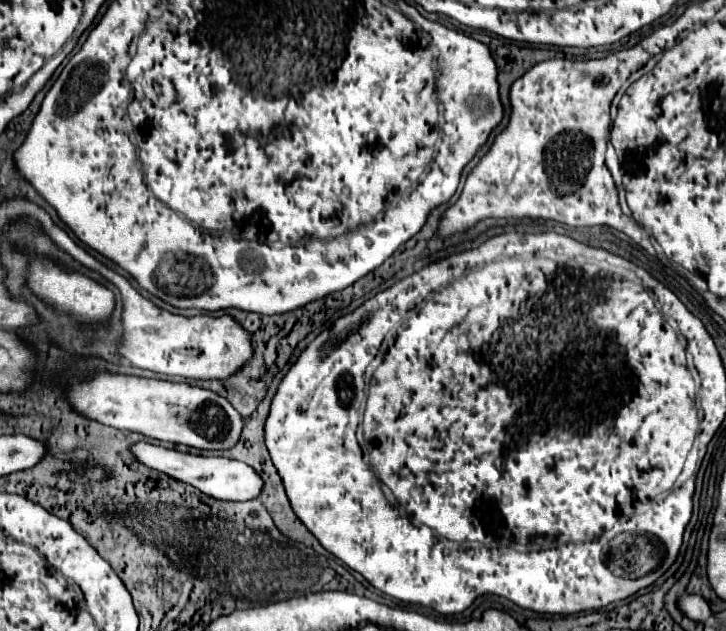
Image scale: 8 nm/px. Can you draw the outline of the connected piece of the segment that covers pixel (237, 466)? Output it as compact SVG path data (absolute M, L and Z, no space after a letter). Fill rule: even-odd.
M145 441L131 445L131 453L145 467L167 473L169 477L175 477L183 483L189 483L189 485L197 487L199 491L203 491L205 495L211 495L211 497L221 499L221 501L249 501L261 493L261 485L263 485L261 477L249 465L235 461L235 459L189 455L189 453L181 453L181 451L167 449L163 445L145 443Z

